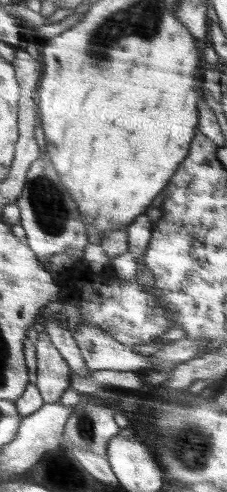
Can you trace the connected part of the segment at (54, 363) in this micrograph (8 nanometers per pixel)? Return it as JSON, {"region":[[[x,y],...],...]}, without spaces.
{"region":[[[45,332],[38,334],[34,346],[38,364],[38,380],[35,385],[45,403],[56,404],[70,387],[73,370]]]}

